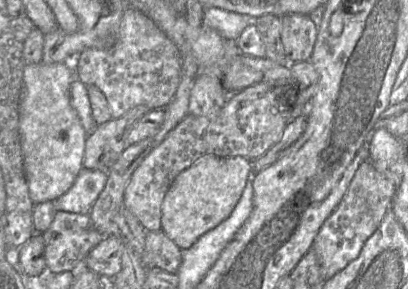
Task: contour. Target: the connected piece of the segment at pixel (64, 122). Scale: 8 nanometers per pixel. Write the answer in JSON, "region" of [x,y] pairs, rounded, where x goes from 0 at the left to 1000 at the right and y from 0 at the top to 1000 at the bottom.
{"region":[[[176,211],[115,221],[61,225],[49,346],[47,457],[56,533],[59,592],[71,675],[83,706],[132,696],[157,675],[179,640],[203,581],[213,460],[189,388],[174,363],[174,291],[186,273]]]}

